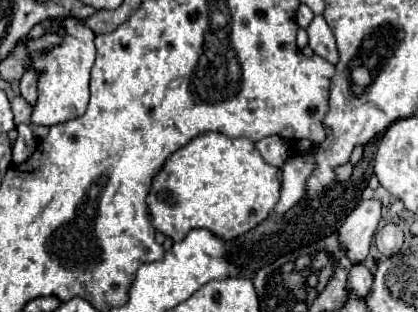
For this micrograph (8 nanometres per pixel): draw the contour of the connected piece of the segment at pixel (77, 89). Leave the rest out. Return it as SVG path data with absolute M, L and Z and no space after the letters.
M64 19L66 35L56 35L54 29L46 31L44 37L32 39L26 43L28 53L32 57L32 69L40 71L38 77L38 101L32 109L32 125L60 125L70 119L84 115L88 107L88 83L90 83L90 69L94 65L96 49L94 49L94 33L82 25L78 19Z

